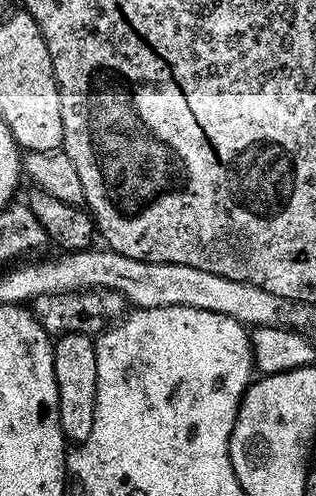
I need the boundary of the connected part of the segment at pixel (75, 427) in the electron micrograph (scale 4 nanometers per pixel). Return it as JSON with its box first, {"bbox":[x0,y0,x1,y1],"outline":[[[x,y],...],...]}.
{"bbox":[54,334,98,445],"outline":[[[89,334],[64,335],[54,343],[56,381],[60,393],[60,425],[71,444],[85,445],[96,425],[98,396],[98,348]]]}

